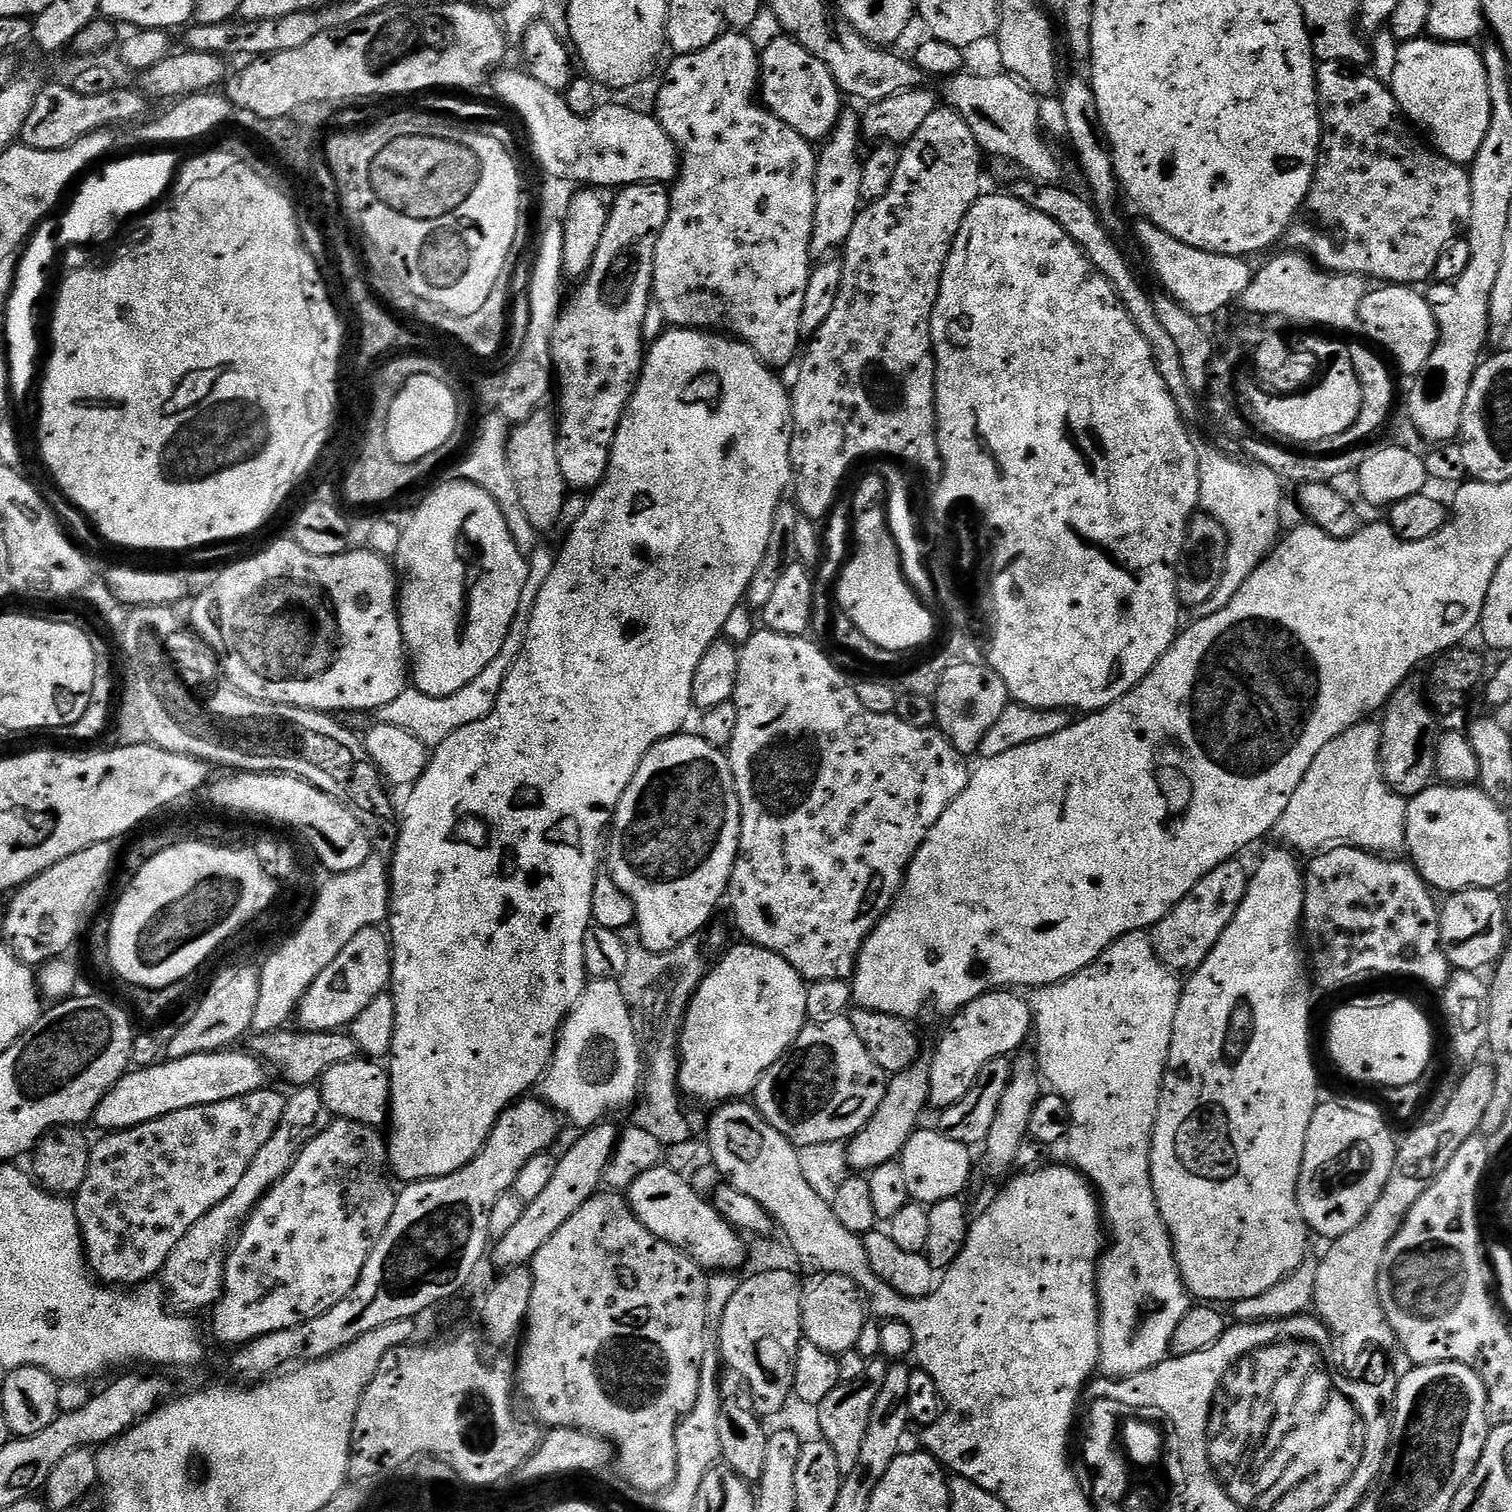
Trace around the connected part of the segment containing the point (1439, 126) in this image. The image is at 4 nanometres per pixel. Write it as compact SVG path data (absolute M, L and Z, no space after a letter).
M1431 38L1405 40L1398 47L1390 81L1394 98L1405 117L1421 133L1428 132L1427 139L1435 151L1461 166L1471 165L1478 150L1482 150L1492 113L1484 57L1472 47L1471 43L1446 44Z

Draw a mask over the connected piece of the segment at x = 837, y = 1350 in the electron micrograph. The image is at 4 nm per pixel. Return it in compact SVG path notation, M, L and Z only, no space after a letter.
M831 1274L820 1278L820 1281L812 1289L803 1293L800 1301L800 1330L803 1339L809 1344L818 1346L818 1350L826 1350L831 1356L840 1357L843 1352L853 1351L856 1344L864 1336L864 1327L870 1319L870 1309L866 1303L864 1291L862 1291L850 1278L834 1276Z

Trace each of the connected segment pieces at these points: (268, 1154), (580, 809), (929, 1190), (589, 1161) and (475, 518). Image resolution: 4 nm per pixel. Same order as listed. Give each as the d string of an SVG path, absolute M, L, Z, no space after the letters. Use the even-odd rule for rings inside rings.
M319 1087L296 1088L293 1093L293 1096L287 1097L286 1110L283 1111L278 1130L255 1155L238 1185L218 1206L212 1207L186 1232L164 1264L162 1280L166 1282L165 1289L170 1289L173 1304L171 1307L179 1315L188 1316L200 1308L207 1309L215 1305L223 1292L227 1254L248 1216L265 1193L285 1176L286 1170L293 1165L298 1154L302 1154L304 1147L314 1138L318 1138L322 1130L332 1125L334 1117L326 1106Z
M672 328L672 329L671 329L671 330L665 330L665 331L664 331L664 332L663 332L663 333L662 333L662 334L661 334L661 336L660 336L660 337L658 337L658 339L656 339L656 340L655 340L655 341L653 341L653 342L652 342L652 343L651 343L651 344L650 344L650 347L649 347L649 348L648 348L648 349L647 349L647 352L646 352L646 355L645 355L645 357L644 357L644 367L643 367L643 368L641 368L641 370L640 370L640 379L639 379L639 380L637 380L637 382L636 382L636 389L634 389L634 390L633 390L633 391L632 391L632 396L631 396L631 398L629 398L629 400L628 400L628 405L627 405L627 406L626 406L626 410L625 410L625 411L624 411L624 413L623 413L623 414L622 414L622 418L621 418L621 419L620 419L620 425L619 425L619 426L618 426L618 430L617 430L617 431L616 431L616 436L615 436L615 438L614 438L614 439L612 439L612 452L611 452L611 454L610 454L610 455L608 455L608 472L607 472L607 473L606 473L606 475L605 475L605 476L604 476L604 479L603 479L603 480L601 480L601 481L600 481L600 483L599 483L599 484L597 484L597 485L596 485L596 487L595 487L595 488L593 488L593 489L591 489L591 492L590 492L590 495L589 495L589 496L588 496L588 497L587 497L587 502L588 502L588 505L587 505L587 506L586 506L586 510L584 510L584 511L583 511L583 515L582 515L582 518L579 518L579 519L578 519L578 522L576 522L576 523L574 523L574 526L573 526L573 528L572 528L572 529L570 529L570 530L568 530L568 531L567 531L567 532L566 532L566 535L565 535L565 536L564 536L564 537L566 537L566 538L565 538L565 540L564 540L564 549L562 549L562 550L561 550L561 549L559 549L559 552L558 552L558 555L557 555L557 558L556 558L556 565L555 565L555 566L554 566L554 570L550 570L550 578L546 578L546 586L542 586L542 590L538 590L538 598L537 598L537 599L536 599L536 601L535 601L535 602L534 602L534 610L533 610L533 611L532 611L532 613L531 613L531 614L530 614L530 622L529 622L529 623L528 623L528 629L527 629L527 630L526 630L526 642L525 642L525 643L524 643L524 648L523 648L523 649L522 649L522 651L521 651L521 652L520 652L520 654L519 654L519 656L517 656L517 658L516 658L516 661L515 661L515 662L514 662L514 666L513 666L513 667L512 667L512 669L511 669L511 670L510 670L510 674L509 674L509 675L508 675L508 677L507 677L507 678L506 678L506 682L505 682L505 683L504 683L504 685L503 685L503 686L502 686L502 694L498 694L498 702L497 702L497 703L496 703L496 705L495 705L495 706L494 706L494 710L493 710L493 711L492 711L492 713L491 713L491 714L490 714L490 715L488 715L488 716L487 716L487 717L486 717L486 718L482 718L482 719L481 719L481 720L479 720L479 721L478 721L478 722L470 722L470 726L462 726L462 730L454 730L454 734L450 734L450 738L446 738L446 742L442 742L442 743L441 743L441 744L440 744L440 745L439 745L439 746L438 746L438 747L437 747L437 748L435 748L435 750L434 750L434 751L433 751L433 752L432 752L432 753L431 753L431 756L430 756L430 759L429 759L429 762L428 762L428 769L427 769L427 770L425 770L425 772L424 772L424 773L423 773L423 774L422 774L422 778L418 778L418 782L417 782L417 783L416 783L416 784L414 784L414 785L411 785L411 788L410 788L410 791L409 791L409 792L408 792L408 793L407 793L407 795L408 795L408 794L409 794L409 796L408 796L408 801L406 801L406 802L405 802L405 804L404 804L404 808L403 808L403 804L402 804L402 815L401 815L401 816L400 816L400 817L399 817L399 820L398 820L398 823L399 823L399 826L400 826L400 837L399 837L399 838L398 838L398 846L397 846L397 847L396 847L396 851L395 851L395 852L393 852L393 853L392 853L392 855L391 855L391 857L390 857L390 925L391 925L391 924L392 924L392 932L391 932L391 931L390 931L390 943L391 943L391 946L392 946L392 982L391 982L391 985L390 985L390 991L391 991L391 994L392 994L392 997L393 997L393 998L394 998L394 1006L395 1006L395 1007L396 1007L396 1017L395 1017L395 1018L394 1018L394 1042L393 1042L393 1043L392 1043L392 1051L391 1051L391 1053L390 1053L390 1061L391 1061L391 1060L392 1060L392 1064L391 1064L391 1063L390 1063L390 1075L391 1075L391 1077L392 1077L392 1107L391 1107L391 1109L390 1109L390 1129L391 1129L391 1128L392 1128L392 1133L390 1133L390 1134L389 1134L389 1133L387 1133L387 1136L386 1136L386 1143L387 1143L387 1145L388 1145L388 1163L389 1163L389 1165L390 1165L390 1168L391 1168L391 1171L392 1171L392 1172L393 1172L393 1173L394 1173L394 1176L395 1176L395 1179L396 1179L396 1180L397 1180L397 1181L399 1181L399 1180L398 1180L398 1179L400 1179L400 1182L415 1182L415 1181L417 1181L417 1180L433 1180L433 1179L434 1179L434 1178L442 1178L442 1177L443 1177L443 1176L445 1176L445 1175L446 1175L446 1174L454 1174L454 1173L455 1173L455 1172L457 1172L457 1171L458 1171L458 1170L462 1170L462 1166L466 1166L466 1165L467 1165L467 1164L468 1164L468 1163L469 1163L469 1162L470 1162L470 1161L472 1161L472 1160L473 1160L473 1158L474 1158L474 1157L475 1157L475 1156L476 1156L476 1155L477 1155L477 1154L478 1154L478 1153L479 1153L479 1152L480 1152L480 1151L481 1151L481 1150L482 1150L482 1146L483 1146L483 1145L484 1145L484 1143L485 1143L485 1142L486 1142L486 1138L487 1138L487 1137L488 1137L488 1136L489 1136L489 1135L490 1135L490 1133L491 1133L491 1132L492 1132L492 1131L493 1131L493 1130L494 1130L494 1126L495 1126L495 1125L496 1125L496 1123L497 1123L497 1122L498 1122L498 1118L499 1118L499 1117L500 1117L500 1115L502 1115L502 1114L503 1114L503 1112L505 1112L505 1110L506 1110L506 1109L507 1109L507 1108L510 1108L510 1107L512 1107L512 1105L513 1105L513 1104L515 1104L515 1103L516 1103L516 1101L517 1101L517 1100L519 1100L519 1099L521 1099L521 1098L524 1098L524 1097L527 1097L527 1096L528 1096L528 1095L529 1095L529 1093L531 1093L531 1092L528 1092L528 1091L530 1091L530 1090L531 1090L531 1088L532 1088L532 1087L534 1087L534 1086L535 1086L535 1084L536 1084L536 1087L537 1087L537 1085L539 1085L539 1084L540 1084L540 1083L541 1083L541 1081L543 1081L543 1078L544 1078L544 1073L545 1073L545 1072L547 1072L547 1071L548 1071L548 1065L549 1065L549 1064L551 1064L551 1063L552 1063L552 1056L553 1056L553 1055L554 1055L554 1054L555 1054L555 1053L556 1053L556 1041L557 1041L557 1039L558 1039L558 1033L559 1033L559 1031L560 1031L560 1027L562 1027L562 1026L563 1026L563 1024L564 1024L564 1020L565 1020L565 1019L566 1019L566 1017L568 1017L568 1015L570 1015L570 1014L571 1014L571 1013L572 1013L572 1007L573 1007L573 1006L574 1006L574 1005L575 1005L575 1004L577 1004L577 1003L578 1003L578 1001L579 1001L579 1000L580 1000L580 999L581 999L581 998L582 998L582 994L583 994L583 993L584 993L584 990L585 990L585 988L587 988L587 987L588 987L588 985L589 985L589 983L590 983L590 977L589 977L589 975L588 975L588 971L587 971L587 970L586 970L586 966L585 966L585 965L584 965L584 959L583 959L583 958L582 958L582 942L583 942L583 941L584 941L584 939L585 939L585 938L586 938L586 930L587 930L587 929L588 929L588 928L589 928L589 927L590 927L590 925L591 925L591 924L592 924L592 923L593 923L593 918L592 918L592 899L593 899L593 898L594 898L594 882L595 882L595 881L596 881L596 877L597 877L597 875L598 875L598 869L596 869L596 863L598 863L598 862L599 862L599 860L600 860L600 863L601 863L601 860L602 860L602 844L601 844L601 848L600 848L600 835L602 835L602 834L603 834L603 832L604 832L604 835L605 835L605 832L606 832L606 829L607 829L607 828L608 828L608 827L609 827L609 825L611 825L611 823L612 823L612 818L613 818L613 815L614 815L614 813L615 813L615 811L616 811L616 807L617 807L617 806L618 806L618 802L619 802L619 801L620 801L620 799L621 799L621 798L622 798L622 794L623 794L623 793L624 793L624 792L625 792L625 791L626 791L626 790L627 790L627 788L628 788L628 787L629 787L629 786L630 786L630 782L631 782L631 781L632 781L632 779L633 779L633 778L634 778L634 774L635 774L635 773L636 773L636 771L637 771L637 770L638 770L638 766L639 766L639 765L640 765L640 763L641 763L641 762L642 762L642 758L643 758L643 757L644 757L644 756L645 756L645 755L646 755L646 753L648 753L648 751L649 751L649 750L650 750L650 749L651 749L651 748L652 748L652 747L654 747L654 745L656 745L656 743L657 743L657 742L658 742L658 741L659 741L659 740L666 740L666 739L668 739L668 737L670 737L670 736L674 736L674 735L677 735L677 733L679 733L679 732L680 732L680 731L681 731L681 729L683 729L683 728L680 728L680 727L682 727L682 726L683 726L683 724L684 724L684 719L686 719L686 718L687 718L687 716L688 716L688 711L690 711L690 710L691 710L691 711L693 711L693 708L694 708L694 705L693 705L693 702L692 702L692 683L693 683L693 682L694 682L694 674L695 674L695 673L696 673L696 671L697 671L697 670L698 670L698 666L699 666L699 665L700 665L700 663L701 663L701 662L702 662L702 654L706 654L706 650L707 650L707 649L708 649L708 647L709 647L709 646L710 646L710 645L711 645L711 644L714 644L714 643L716 643L716 641L717 641L717 640L719 640L719 639L721 639L721 636L722 636L722 633L723 633L723 631L724 631L724 627L725 627L725 626L726 626L726 618L728 618L728 617L729 617L729 615L730 615L730 614L731 614L731 613L733 613L733 611L734 611L734 608L735 608L735 607L736 607L736 606L738 606L738 605L739 605L739 604L741 604L741 603L742 603L742 601L743 601L743 600L744 600L744 599L745 599L745 597L747 597L747 595L748 595L748 587L749 587L749 586L750 586L750 578L754 578L754 574L755 574L755 573L756 573L756 571L757 571L757 570L758 570L758 566L759 566L759 565L760 565L760 563L761 563L761 562L762 562L762 558L763 558L763 557L764 557L764 555L765 555L765 554L766 554L766 546L767 546L767 545L768 545L768 543L769 543L769 542L770 542L770 530L771 530L771 529L772 529L772 523L773 523L773 522L774 522L774 510L775 510L775 509L776 509L776 507L778 507L778 505L779 505L779 504L780 504L780 503L782 503L782 501L783 501L783 500L784 500L784 499L785 499L785 496L784 496L784 491L786 491L786 490L787 490L787 488L788 488L788 491L789 491L789 488L790 488L790 485L791 485L791 484L792 484L792 483L793 483L793 479L792 479L792 459L791 459L791 458L790 458L790 438L791 438L791 437L792 437L792 398L791 398L791 395L790 395L790 392L789 392L789 389L788 389L788 388L787 388L787 387L786 387L786 384L785 384L785 388L784 388L784 384L783 384L783 382L782 382L782 381L780 381L780 380L779 380L779 378L778 378L778 377L776 377L776 376L779 376L779 375L777 375L777 373L776 373L776 372L775 372L775 371L773 371L773 369L771 369L771 368L769 368L769 367L768 367L768 365L767 365L767 364L764 364L764 363L762 363L762 362L761 362L761 361L760 361L760 359L759 359L759 358L758 358L758 354L757 354L757 353L756 353L756 351L754 351L754 350L753 350L753 348L751 348L751 346L749 346L749 345L748 345L748 344L745 344L745 343L744 343L744 341L742 341L742 340L737 340L737 339L735 339L735 338L733 338L733 337L731 337L731 336L729 336L729 335L727 335L727 334L713 334L713 333L712 333L712 332L711 332L711 331L708 331L708 330L697 330L697 329L694 329L694 328Z
M923 1128L912 1133L898 1157L906 1174L911 1199L917 1204L931 1206L963 1197L964 1187L972 1176L973 1149L962 1142L954 1142L954 1138L946 1138L939 1130L932 1129L931 1132Z
M601 1122L595 1128L587 1129L580 1134L580 1137L565 1150L564 1157L561 1155L557 1159L554 1175L550 1178L549 1185L542 1190L542 1194L527 1201L520 1221L506 1233L506 1238L495 1241L490 1252L490 1260L492 1256L493 1262L500 1270L531 1265L538 1250L542 1250L542 1246L546 1246L550 1238L554 1238L555 1232L564 1223L570 1222L571 1216L582 1210L582 1206L586 1206L591 1196L601 1191L604 1168L611 1160L618 1139L618 1129L608 1123Z
M457 479L457 484L444 484L437 492L432 492L416 508L416 513L408 520L408 525L403 525L401 534L401 546L398 555L398 572L402 579L398 584L398 611L400 614L400 629L404 635L404 647L410 657L410 680L422 694L431 696L449 696L458 694L462 686L474 682L494 658L498 658L498 650L502 650L502 642L506 642L506 634L514 622L514 614L518 614L518 598L522 598L522 586L526 586L526 574L528 573L528 561L515 545L510 530L507 529L506 518L498 502L491 497L486 490L470 484L467 480Z

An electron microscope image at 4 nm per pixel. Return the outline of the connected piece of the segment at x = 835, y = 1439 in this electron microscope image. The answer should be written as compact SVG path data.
M873 1359L869 1363L868 1372L862 1374L862 1378L849 1384L841 1382L834 1390L830 1390L830 1394L826 1394L826 1398L822 1398L822 1402L815 1409L816 1420L820 1423L819 1435L826 1442L830 1442L838 1461L841 1477L850 1474L850 1470L854 1470L854 1466L858 1462L858 1453L862 1450L862 1438L866 1438L866 1430L870 1422L870 1414L874 1410L874 1402L882 1390L884 1375L890 1367L887 1359L879 1359Z

